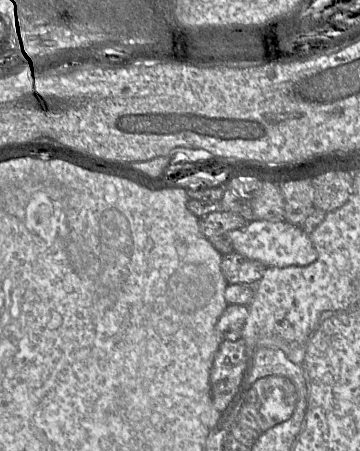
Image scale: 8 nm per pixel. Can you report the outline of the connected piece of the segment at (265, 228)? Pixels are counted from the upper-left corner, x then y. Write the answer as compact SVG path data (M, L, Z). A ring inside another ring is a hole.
M254 219L246 222L239 229L229 232L228 238L232 243L234 252L258 261L266 267L307 266L318 257L309 234L302 227L293 225L286 220Z

